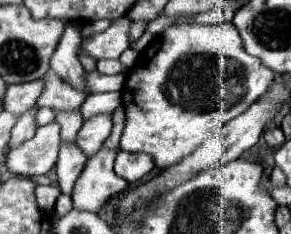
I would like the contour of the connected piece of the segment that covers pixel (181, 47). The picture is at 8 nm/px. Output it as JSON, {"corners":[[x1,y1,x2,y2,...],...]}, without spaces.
{"corners":[[231,23,223,25,171,25,167,27,131,67,127,81,121,89,123,105,127,109,127,127,121,135,121,149,131,153,149,153,155,165,165,169,191,155,203,139,209,139,217,129,231,119,247,111,273,83,273,71,263,67,261,59,255,59,243,51,243,41]]}

